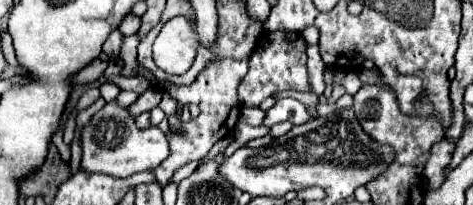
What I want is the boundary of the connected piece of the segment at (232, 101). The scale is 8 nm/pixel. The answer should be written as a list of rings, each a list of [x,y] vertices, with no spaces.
[[[225,59],[221,63],[213,63],[189,87],[169,87],[167,83],[157,83],[157,79],[153,79],[151,75],[145,77],[149,83],[153,83],[153,85],[161,87],[163,91],[167,91],[169,95],[173,95],[179,101],[179,109],[189,107],[189,105],[197,105],[201,109],[199,117],[191,119],[191,121],[183,121],[183,119],[179,119],[179,115],[169,117],[169,127],[171,127],[171,133],[173,133],[173,135],[169,135],[171,153],[157,169],[153,169],[159,185],[165,187],[177,167],[181,167],[181,165],[185,165],[189,161],[197,161],[197,159],[205,157],[209,153],[209,149],[219,139],[233,133],[233,129],[235,129],[235,125],[239,121],[239,115],[241,115],[237,87],[239,87],[241,79],[247,75],[247,69],[249,69],[247,63],[249,63],[247,59]]]

